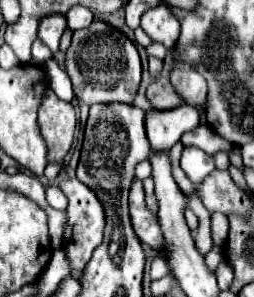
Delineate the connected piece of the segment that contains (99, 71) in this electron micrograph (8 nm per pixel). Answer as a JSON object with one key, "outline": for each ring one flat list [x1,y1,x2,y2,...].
{"outline":[[95,18,85,30,73,32,69,50,65,52,65,72,73,82,73,92,85,104,133,104,141,82,141,60,135,44,117,28]]}

